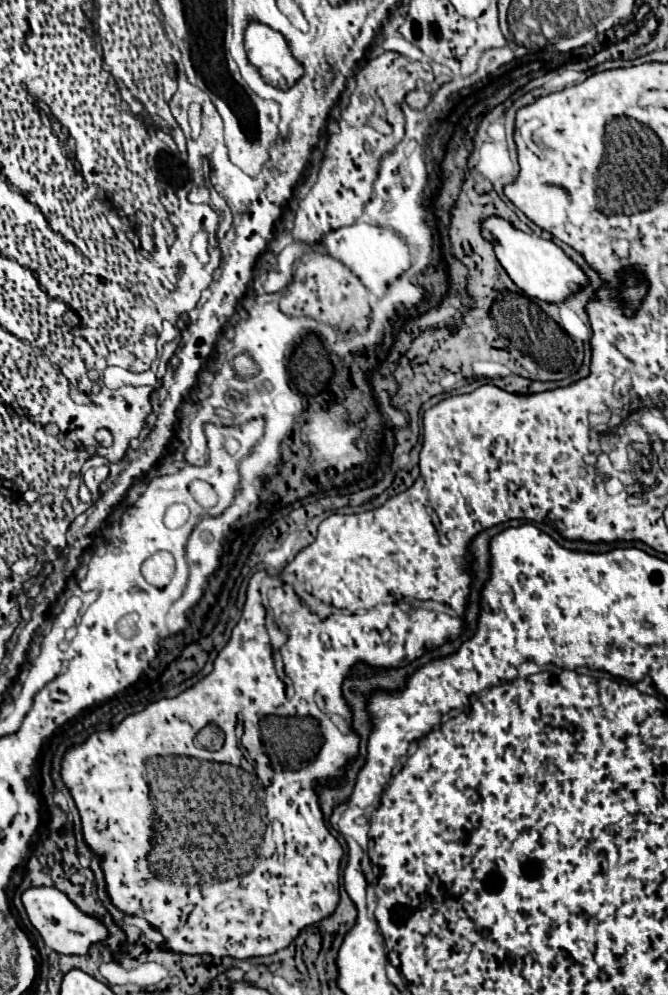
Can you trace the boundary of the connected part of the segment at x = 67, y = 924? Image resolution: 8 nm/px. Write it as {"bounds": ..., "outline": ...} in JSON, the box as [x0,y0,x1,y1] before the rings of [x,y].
{"bounds":[22,888,108,954],"outline":[[[30,888],[22,894],[22,902],[30,922],[40,932],[44,944],[60,954],[88,954],[92,944],[104,942],[108,938],[108,930],[100,918],[78,910],[78,906],[56,888]]]}

